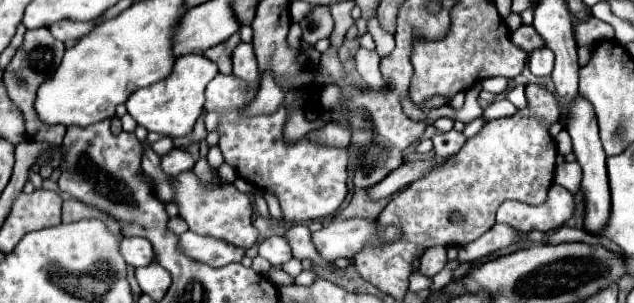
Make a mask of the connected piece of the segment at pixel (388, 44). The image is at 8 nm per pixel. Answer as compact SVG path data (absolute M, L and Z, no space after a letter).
M373 17L373 19L369 21L369 33L373 35L375 45L377 45L377 49L375 49L375 51L377 51L381 57L385 57L387 53L391 53L391 51L393 51L393 47L395 47L395 39L393 39L393 35L385 33L385 31L379 27L377 17Z

